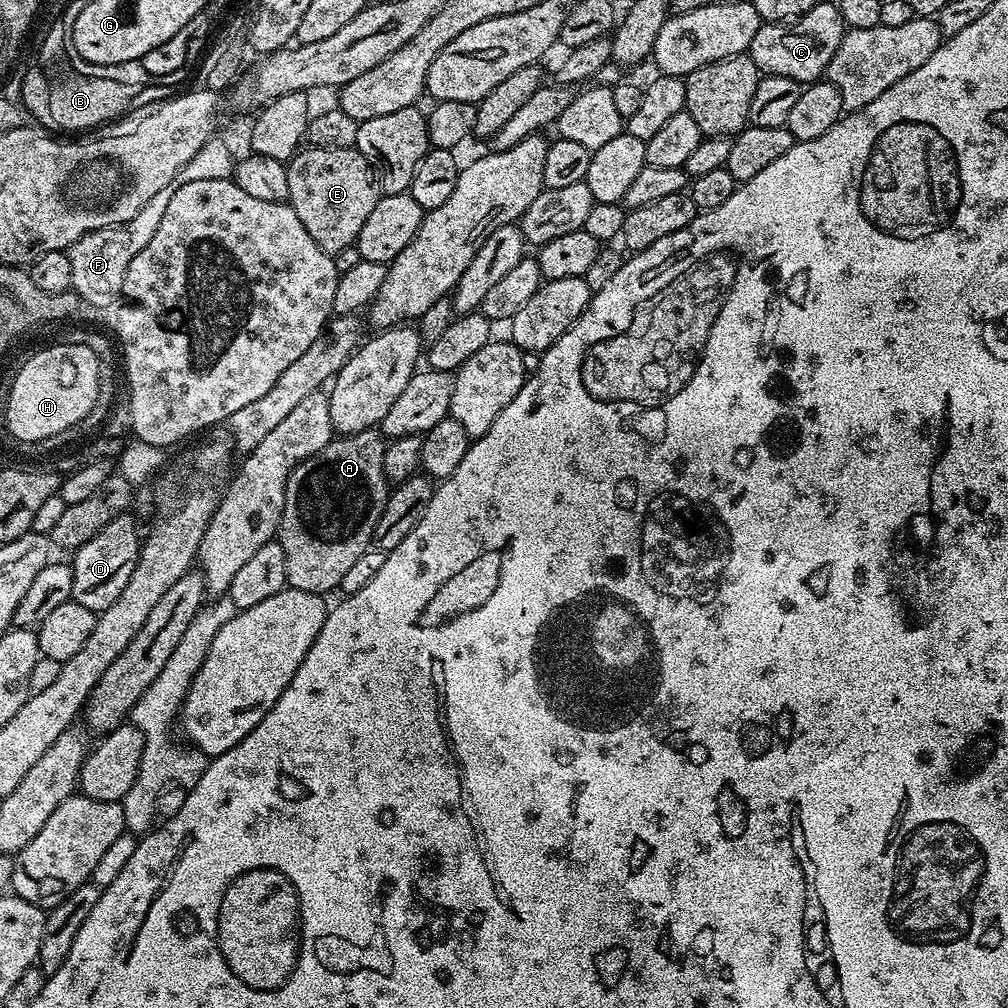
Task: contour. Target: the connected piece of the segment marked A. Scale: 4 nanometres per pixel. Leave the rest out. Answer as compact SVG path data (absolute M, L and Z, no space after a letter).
M376 430L337 435L318 454L294 466L286 482L278 529L286 554L287 587L335 593L346 570L373 547L374 526L382 518L390 491L382 466L385 443Z

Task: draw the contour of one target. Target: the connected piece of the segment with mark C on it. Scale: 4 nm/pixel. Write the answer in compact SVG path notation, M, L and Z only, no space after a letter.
M825 2L822 6L814 6L814 10L799 17L795 23L761 23L746 54L763 75L794 78L800 85L807 86L827 73L828 64L834 58L845 31L839 7L835 3Z

